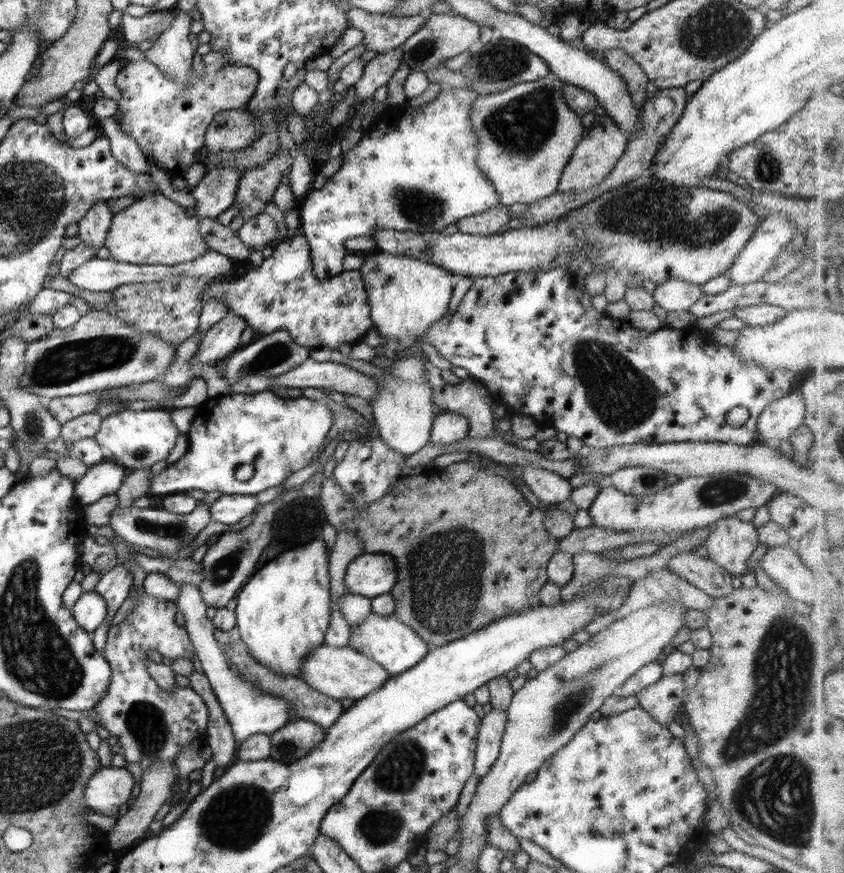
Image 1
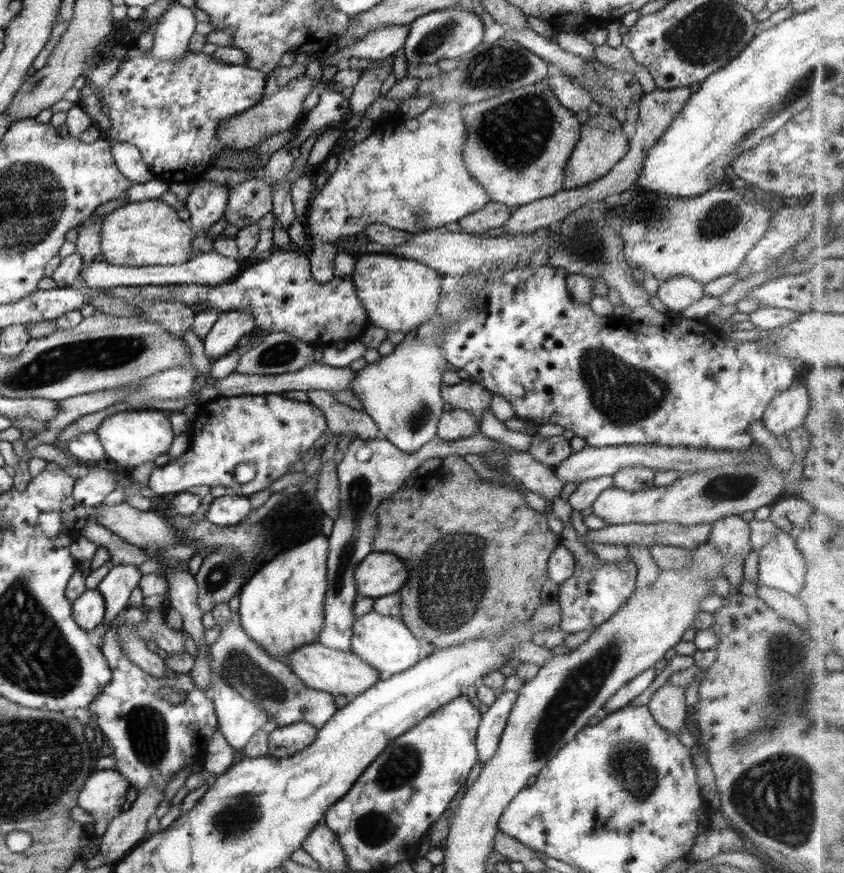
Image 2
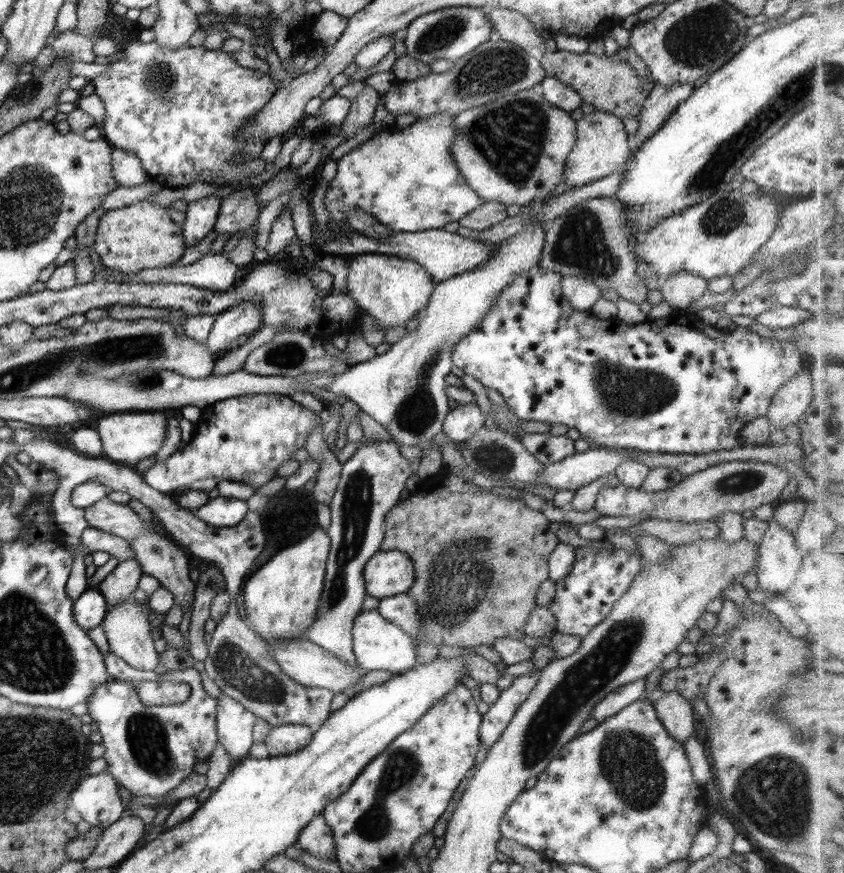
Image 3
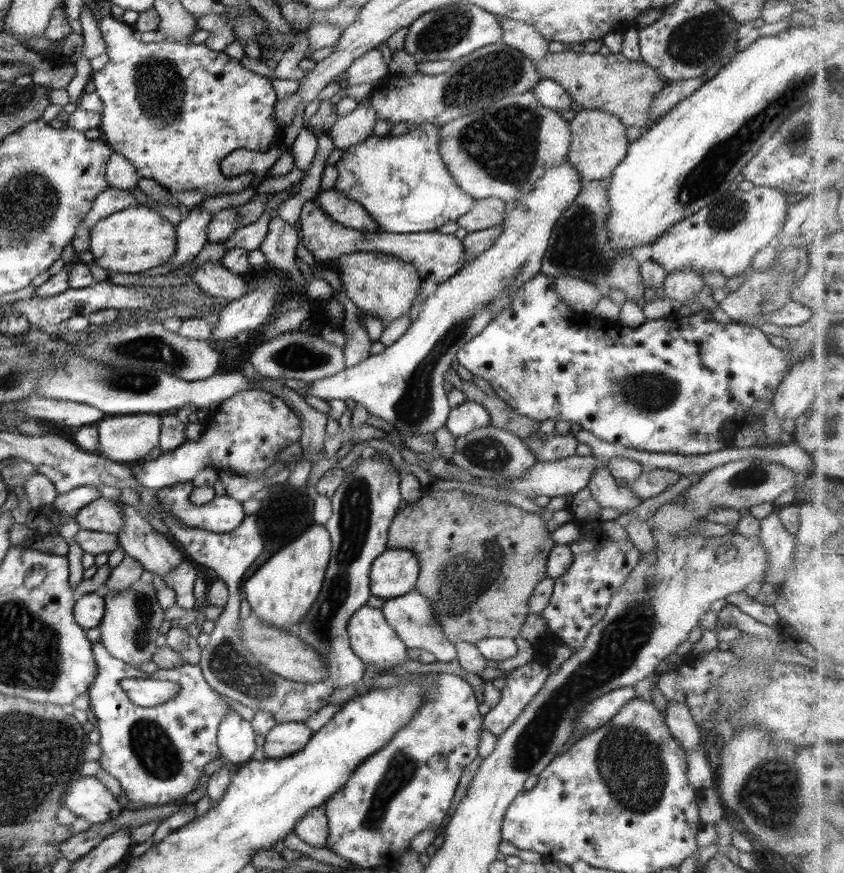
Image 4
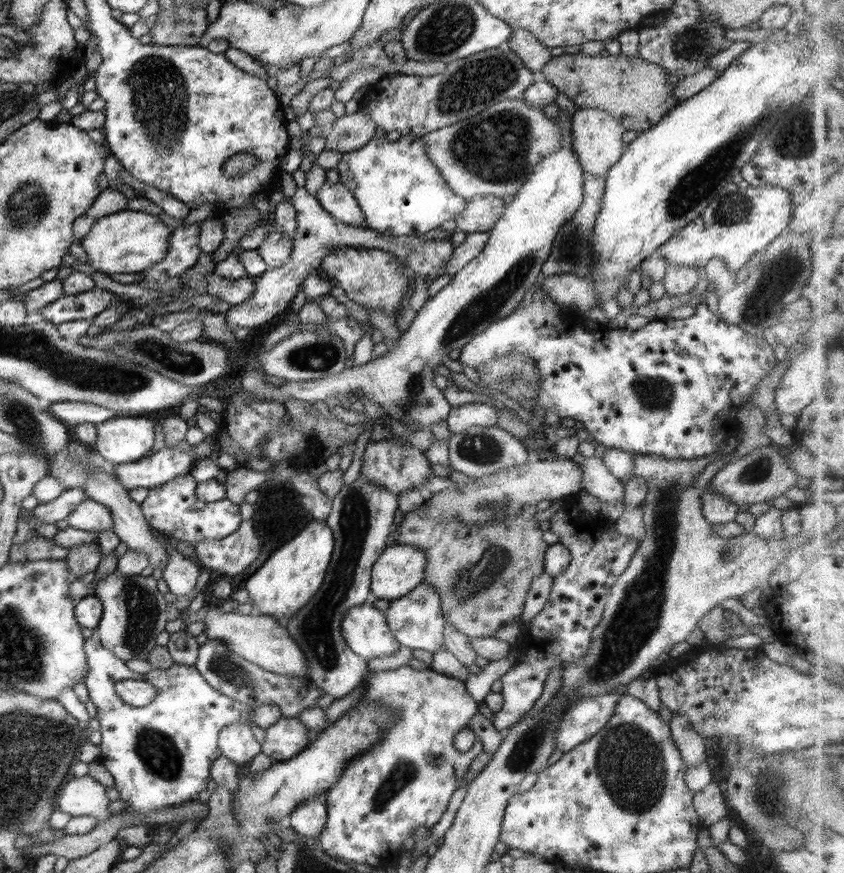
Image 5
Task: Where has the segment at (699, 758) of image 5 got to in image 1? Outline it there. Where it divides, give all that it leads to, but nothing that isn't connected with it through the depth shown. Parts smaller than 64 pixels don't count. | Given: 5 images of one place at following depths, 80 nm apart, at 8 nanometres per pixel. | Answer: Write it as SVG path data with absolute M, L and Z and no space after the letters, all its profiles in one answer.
M683 673L663 676L658 682L633 694L638 698L637 706L648 711L666 728L683 706L686 686L682 676Z

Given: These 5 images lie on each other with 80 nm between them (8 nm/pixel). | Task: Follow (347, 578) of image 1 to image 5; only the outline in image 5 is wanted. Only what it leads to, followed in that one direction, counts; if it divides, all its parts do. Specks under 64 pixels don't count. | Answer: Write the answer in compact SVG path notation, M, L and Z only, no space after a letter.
M411 545L386 547L372 566L371 592L378 599L393 601L417 588L424 578L426 555Z

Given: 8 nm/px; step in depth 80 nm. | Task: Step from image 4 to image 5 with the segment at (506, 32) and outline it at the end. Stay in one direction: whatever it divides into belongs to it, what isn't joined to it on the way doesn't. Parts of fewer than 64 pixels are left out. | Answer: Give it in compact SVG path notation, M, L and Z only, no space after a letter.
M513 28L512 36L506 44L535 77L540 77L541 68L552 58L550 49L540 44L528 30Z

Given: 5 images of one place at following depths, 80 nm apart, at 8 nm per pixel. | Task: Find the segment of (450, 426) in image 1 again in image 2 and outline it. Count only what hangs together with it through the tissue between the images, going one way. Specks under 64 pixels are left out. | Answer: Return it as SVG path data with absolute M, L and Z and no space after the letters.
M452 409L450 412L444 411L440 417L436 437L442 440L457 441L478 434L479 428L480 424L471 412Z

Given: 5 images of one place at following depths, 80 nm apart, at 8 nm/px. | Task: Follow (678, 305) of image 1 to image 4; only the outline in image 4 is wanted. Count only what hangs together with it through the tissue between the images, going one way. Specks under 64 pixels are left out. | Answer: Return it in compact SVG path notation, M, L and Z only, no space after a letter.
M680 270L670 272L663 282L663 297L672 299L678 306L696 300L698 293L704 286L702 274L694 270Z

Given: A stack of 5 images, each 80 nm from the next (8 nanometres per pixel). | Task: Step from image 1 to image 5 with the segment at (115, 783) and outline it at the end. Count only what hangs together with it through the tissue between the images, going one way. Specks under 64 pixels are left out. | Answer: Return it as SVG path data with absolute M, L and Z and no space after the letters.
M90 776L70 777L57 794L56 806L74 816L94 816L103 821L112 815L106 787Z

